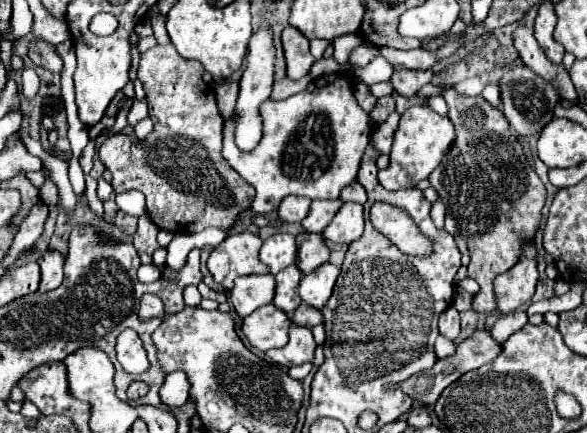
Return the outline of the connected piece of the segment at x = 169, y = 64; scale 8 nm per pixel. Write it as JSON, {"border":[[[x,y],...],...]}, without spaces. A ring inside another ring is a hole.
{"border":[[[172,44],[156,46],[140,58],[140,82],[148,94],[148,110],[154,130],[146,140],[134,142],[126,134],[112,134],[100,146],[102,164],[112,172],[114,192],[140,190],[146,196],[146,212],[160,230],[168,232],[202,232],[208,226],[230,230],[236,216],[250,208],[254,188],[242,180],[222,158],[222,116],[216,106],[214,90],[202,80],[204,66],[196,60],[184,60]]]}

